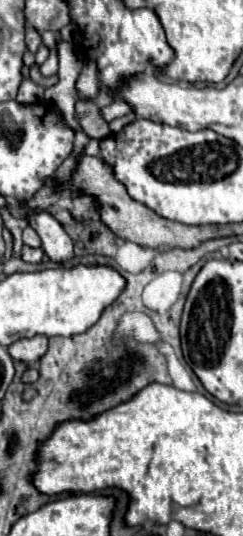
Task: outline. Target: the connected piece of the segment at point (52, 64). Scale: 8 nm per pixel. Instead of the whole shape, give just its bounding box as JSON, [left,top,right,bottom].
[42,48,58,76]

